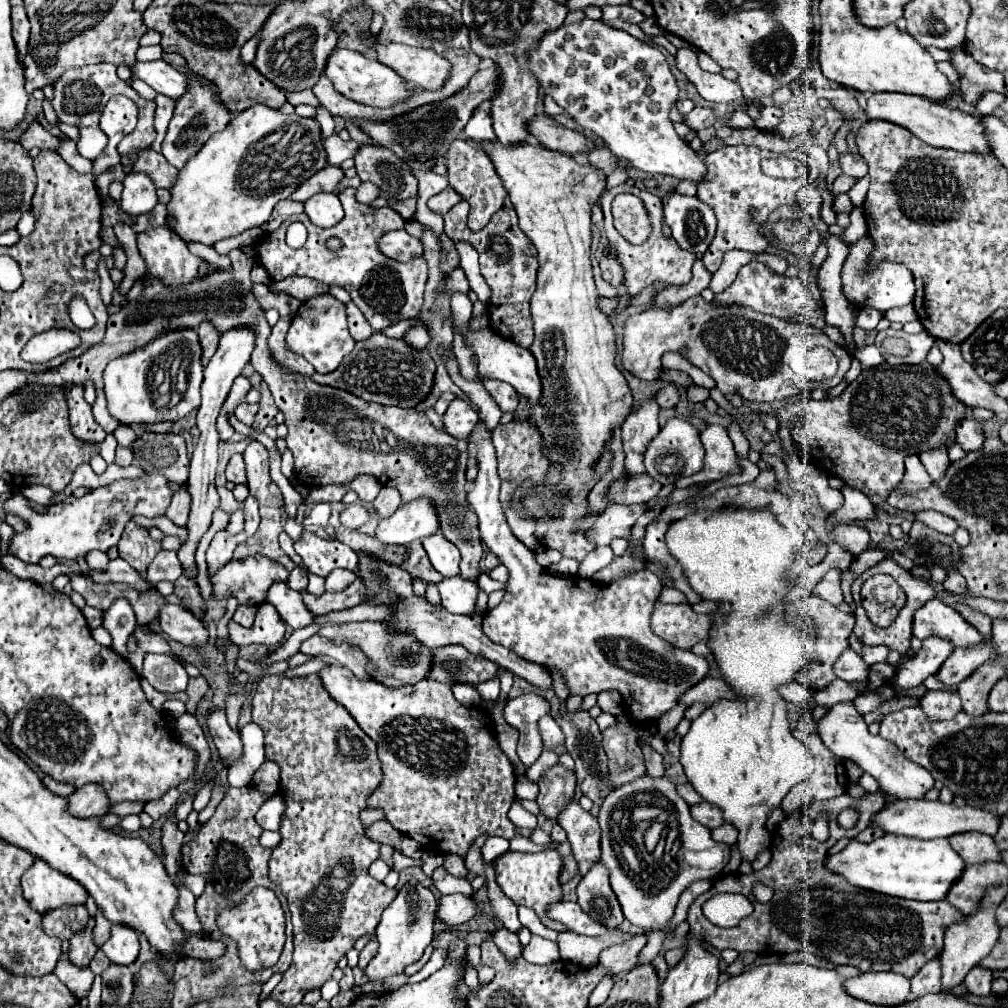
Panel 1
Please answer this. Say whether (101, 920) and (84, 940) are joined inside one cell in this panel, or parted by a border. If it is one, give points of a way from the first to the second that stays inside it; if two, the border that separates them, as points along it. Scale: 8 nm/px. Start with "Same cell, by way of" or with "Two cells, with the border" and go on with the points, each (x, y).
Two cells, with the border (95, 916), (96, 925), (94, 940), (100, 948)

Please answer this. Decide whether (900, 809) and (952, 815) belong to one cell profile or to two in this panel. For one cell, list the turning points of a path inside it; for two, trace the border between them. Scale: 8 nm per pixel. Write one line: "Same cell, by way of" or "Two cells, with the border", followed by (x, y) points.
Same cell, by way of (900, 807)

